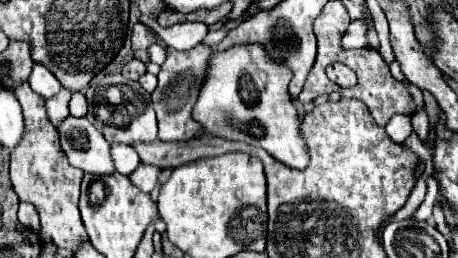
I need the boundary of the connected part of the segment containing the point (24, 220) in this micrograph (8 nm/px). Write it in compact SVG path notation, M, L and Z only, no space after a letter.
M20 202L17 216L19 222L23 226L33 229L33 231L39 233L40 219L33 205L30 203Z

